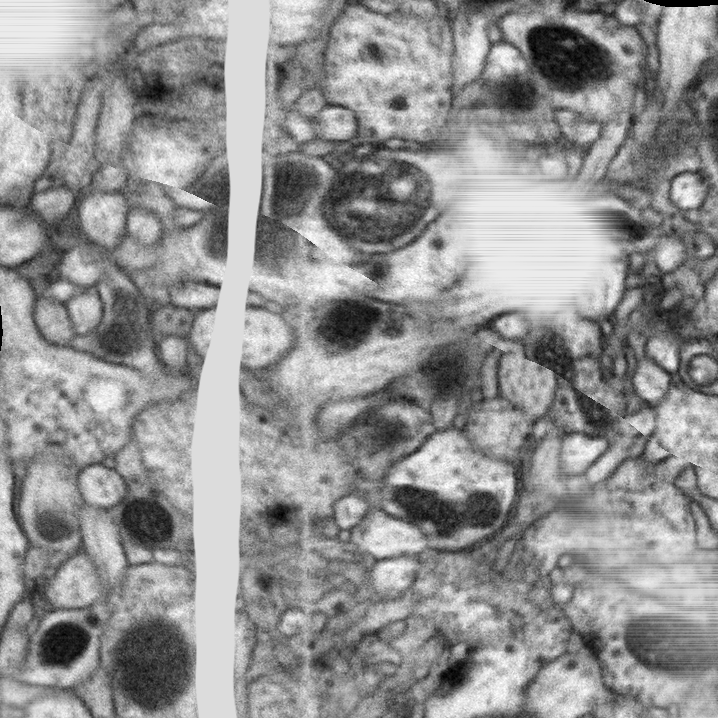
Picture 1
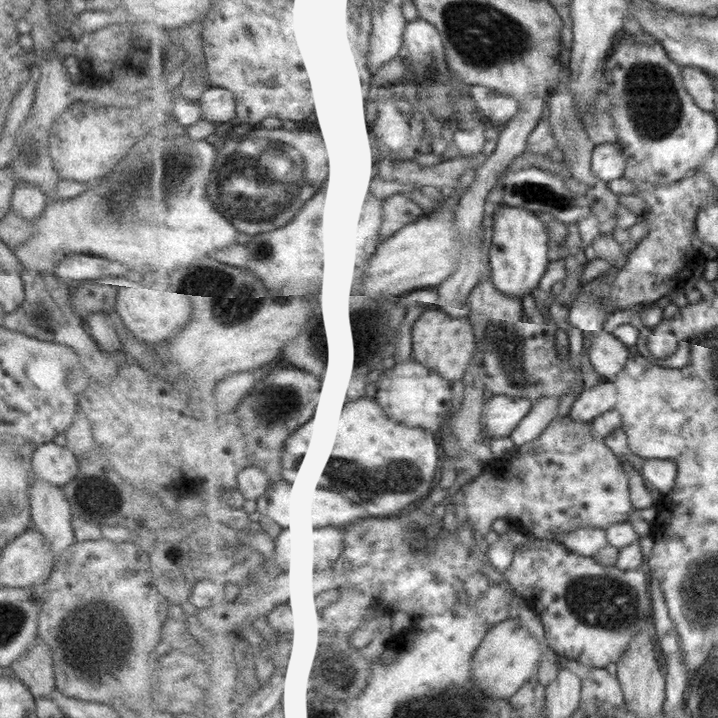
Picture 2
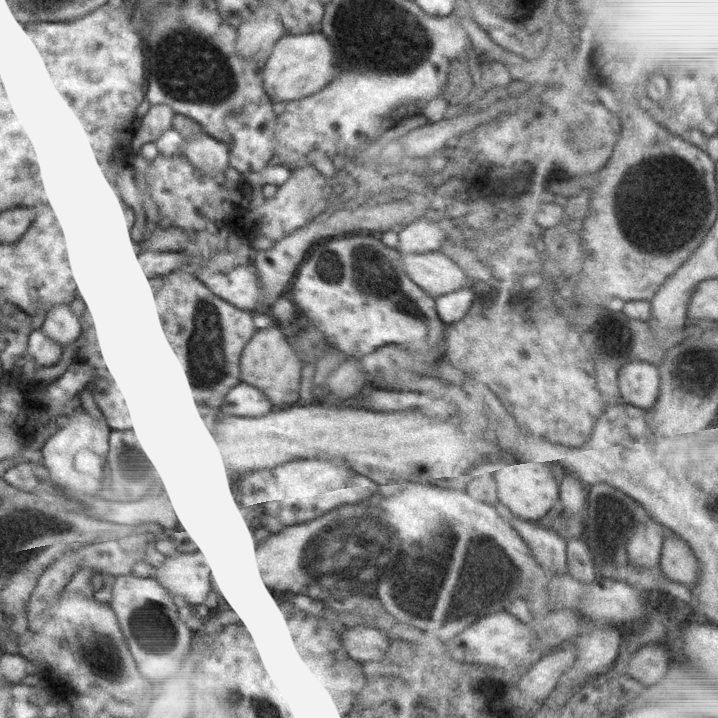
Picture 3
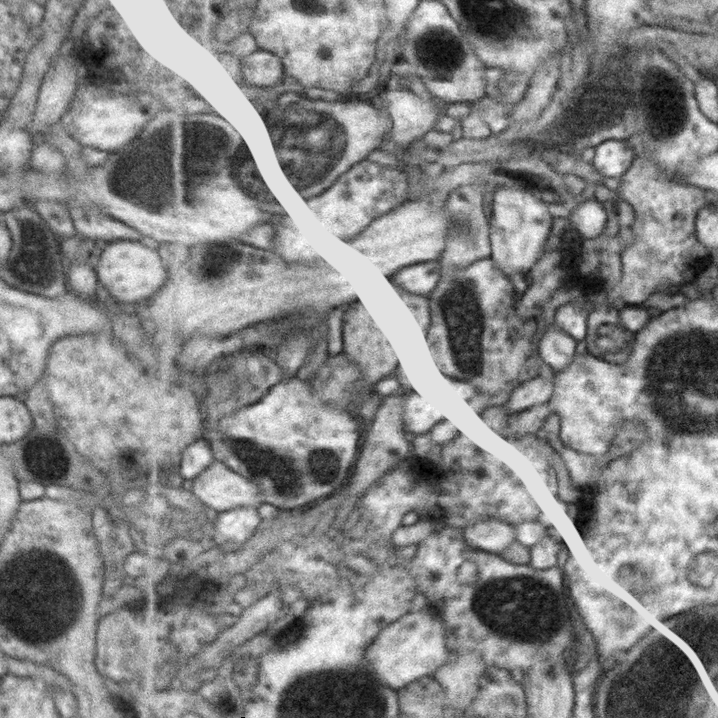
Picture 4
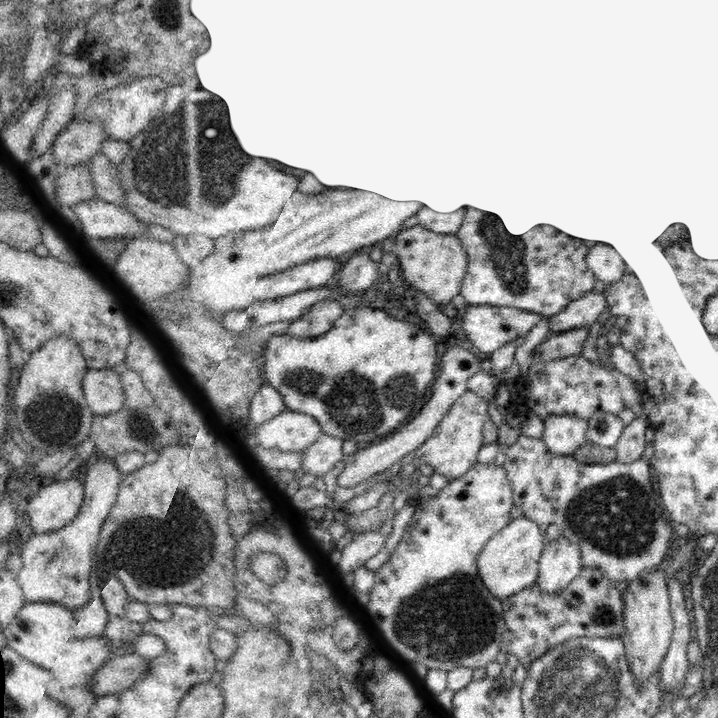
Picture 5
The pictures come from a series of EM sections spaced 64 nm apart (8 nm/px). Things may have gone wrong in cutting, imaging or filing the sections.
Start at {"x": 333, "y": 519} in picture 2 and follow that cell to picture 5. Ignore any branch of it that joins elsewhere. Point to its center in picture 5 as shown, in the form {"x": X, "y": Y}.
{"x": 290, "y": 431}

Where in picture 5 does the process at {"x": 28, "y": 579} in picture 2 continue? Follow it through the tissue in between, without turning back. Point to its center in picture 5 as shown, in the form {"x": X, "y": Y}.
{"x": 54, "y": 504}

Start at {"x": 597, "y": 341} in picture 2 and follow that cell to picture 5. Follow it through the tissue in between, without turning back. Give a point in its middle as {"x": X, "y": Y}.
{"x": 609, "y": 263}

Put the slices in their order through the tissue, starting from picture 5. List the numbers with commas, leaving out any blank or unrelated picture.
5, 3, 4, 1, 2

